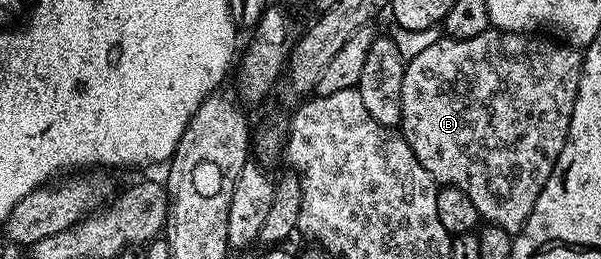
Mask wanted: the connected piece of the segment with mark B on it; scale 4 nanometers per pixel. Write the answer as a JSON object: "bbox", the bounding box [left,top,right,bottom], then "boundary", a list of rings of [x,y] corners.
{"bbox":[399,29,583,233],"boundary":[[[490,29],[479,33],[479,37],[471,37],[470,39],[443,37],[435,45],[423,49],[423,53],[419,53],[414,59],[406,62],[403,89],[401,90],[399,127],[405,140],[411,145],[419,165],[423,165],[423,169],[427,169],[427,173],[431,173],[431,177],[437,180],[438,184],[463,189],[471,197],[471,205],[475,205],[477,214],[482,220],[495,223],[510,233],[520,231],[521,226],[527,221],[531,209],[535,209],[535,201],[539,197],[539,193],[543,193],[543,185],[547,185],[547,177],[551,177],[555,161],[568,140],[571,113],[575,109],[575,97],[579,89],[581,60],[583,58],[582,52],[576,47],[568,46],[561,41],[550,41],[545,37],[532,39],[531,36],[532,34],[529,33]]]}

